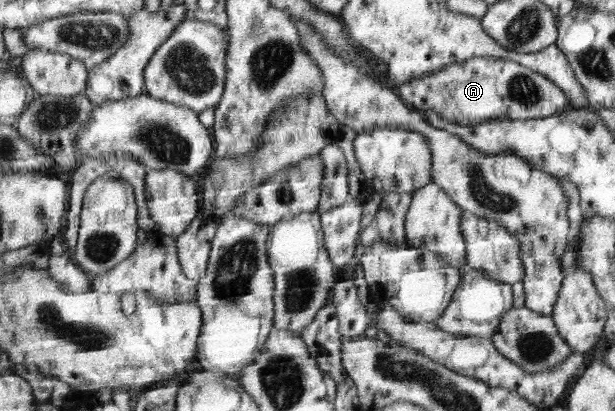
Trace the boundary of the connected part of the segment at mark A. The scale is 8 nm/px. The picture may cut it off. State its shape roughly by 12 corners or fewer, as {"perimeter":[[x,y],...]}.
{"perimeter":[[475,57],[398,87],[475,126],[547,118],[569,98],[515,60]]}

